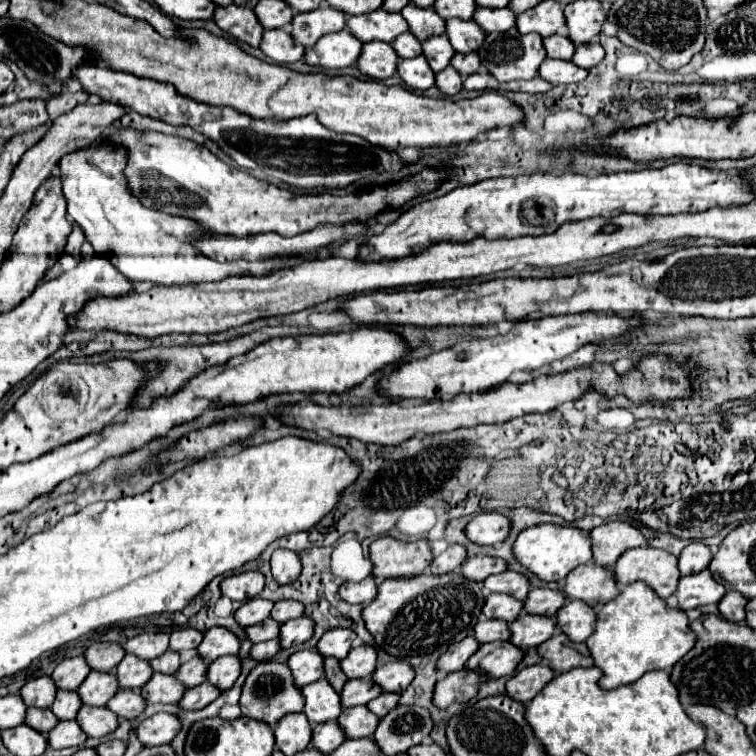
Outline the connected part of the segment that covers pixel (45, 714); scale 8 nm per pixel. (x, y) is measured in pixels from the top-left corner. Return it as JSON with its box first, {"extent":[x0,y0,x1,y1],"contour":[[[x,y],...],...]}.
{"extent":[25,708,57,734],"contour":[[[27,708],[27,718],[25,718],[25,724],[29,724],[31,728],[47,734],[51,732],[53,726],[57,726],[57,718],[53,716],[53,710],[51,708],[45,708],[45,710],[39,710],[39,708]]]}

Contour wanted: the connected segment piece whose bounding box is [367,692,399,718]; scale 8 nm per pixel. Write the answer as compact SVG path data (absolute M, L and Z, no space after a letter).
M383 692L381 696L377 696L377 698L375 698L371 704L367 704L367 706L369 706L369 710L371 710L373 714L377 714L377 716L381 718L381 716L385 716L389 710L393 710L397 704L399 704L399 694Z

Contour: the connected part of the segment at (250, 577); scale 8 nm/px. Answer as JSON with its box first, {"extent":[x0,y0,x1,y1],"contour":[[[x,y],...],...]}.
{"extent":[221,570,265,602],"contour":[[[249,570],[249,572],[241,572],[241,574],[223,578],[221,592],[223,592],[223,596],[227,596],[231,600],[245,602],[249,598],[259,596],[263,586],[265,586],[265,576],[259,570]]]}

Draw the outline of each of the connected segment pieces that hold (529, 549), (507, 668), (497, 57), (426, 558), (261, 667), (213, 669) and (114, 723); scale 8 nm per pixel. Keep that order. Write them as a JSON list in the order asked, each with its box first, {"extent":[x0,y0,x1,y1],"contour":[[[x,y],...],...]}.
[{"extent":[513,524,593,582],"contour":[[[537,524],[519,534],[513,546],[515,556],[523,566],[527,566],[533,574],[537,574],[545,582],[563,582],[565,576],[593,558],[589,534],[575,526],[559,526],[559,524]]]},{"extent":[467,642,525,678],"contour":[[[489,642],[469,658],[467,668],[487,674],[489,678],[513,676],[517,664],[525,658],[525,650],[509,642]]]},{"extent":[477,28,547,82],"contour":[[[517,28],[507,32],[491,32],[487,34],[485,42],[477,50],[481,56],[483,68],[493,74],[499,82],[511,82],[511,80],[533,80],[539,74],[541,62],[547,58],[547,52],[543,48],[543,38],[537,34],[525,34],[521,36]]]},{"extent":[371,536,431,578],"contour":[[[381,536],[371,544],[373,576],[375,578],[397,578],[423,574],[431,560],[431,542],[427,538],[405,542],[391,536]]]},{"extent":[239,662,305,728],"contour":[[[259,662],[247,676],[243,690],[241,690],[241,700],[239,700],[241,712],[247,718],[263,720],[271,724],[273,728],[281,720],[281,716],[289,712],[301,712],[305,706],[305,698],[301,696],[301,690],[297,684],[293,684],[293,674],[289,672],[289,666],[285,662]]]},{"extent":[207,656,241,690],"contour":[[[221,656],[209,664],[207,680],[221,690],[229,690],[239,678],[239,674],[241,674],[241,660],[237,656]]]},{"extent":[77,706,119,738],"contour":[[[83,706],[77,714],[77,722],[83,728],[83,732],[93,738],[109,736],[119,726],[117,716],[113,716],[113,712],[109,712],[109,708],[105,708],[105,706],[101,706],[101,708]]]}]

